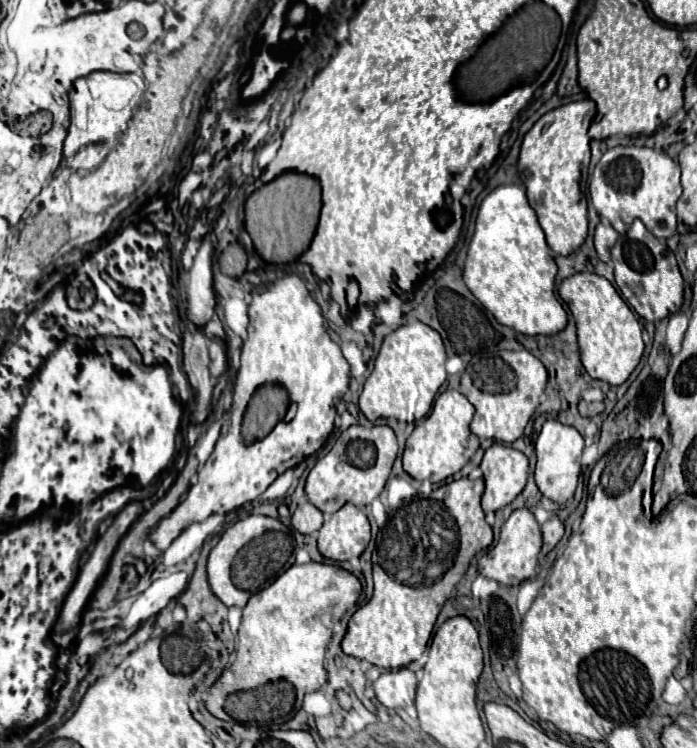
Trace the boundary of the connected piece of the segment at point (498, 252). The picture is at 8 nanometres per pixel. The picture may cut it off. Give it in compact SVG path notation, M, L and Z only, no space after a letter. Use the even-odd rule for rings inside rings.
M508 184L492 190L480 204L476 230L468 246L468 256L464 266L464 282L472 290L472 294L496 316L500 324L510 326L520 334L528 334L528 336L556 334L566 326L566 310L562 308L562 304L554 294L556 272L558 266L544 240L544 232L538 224L538 216L526 200L524 186Z

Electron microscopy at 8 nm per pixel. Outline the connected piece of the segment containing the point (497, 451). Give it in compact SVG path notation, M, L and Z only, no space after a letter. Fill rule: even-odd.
M494 442L486 450L480 468L486 482L482 496L484 512L510 504L524 490L528 480L528 458L520 450L500 442Z

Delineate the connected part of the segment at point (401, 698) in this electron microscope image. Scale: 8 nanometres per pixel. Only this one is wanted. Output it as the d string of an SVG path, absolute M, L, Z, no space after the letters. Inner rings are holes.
M398 668L384 672L376 682L376 698L386 706L386 708L406 708L414 704L414 694L416 694L416 674L408 668Z

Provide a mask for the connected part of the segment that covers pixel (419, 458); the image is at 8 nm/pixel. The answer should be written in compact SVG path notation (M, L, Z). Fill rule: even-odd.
M444 390L434 400L434 408L430 414L416 422L416 428L408 436L406 448L404 448L404 470L416 478L416 480L430 480L430 482L442 482L448 476L462 470L464 464L474 456L474 452L480 446L480 440L476 434L470 432L470 420L474 416L474 408L468 402L468 398L458 390Z

